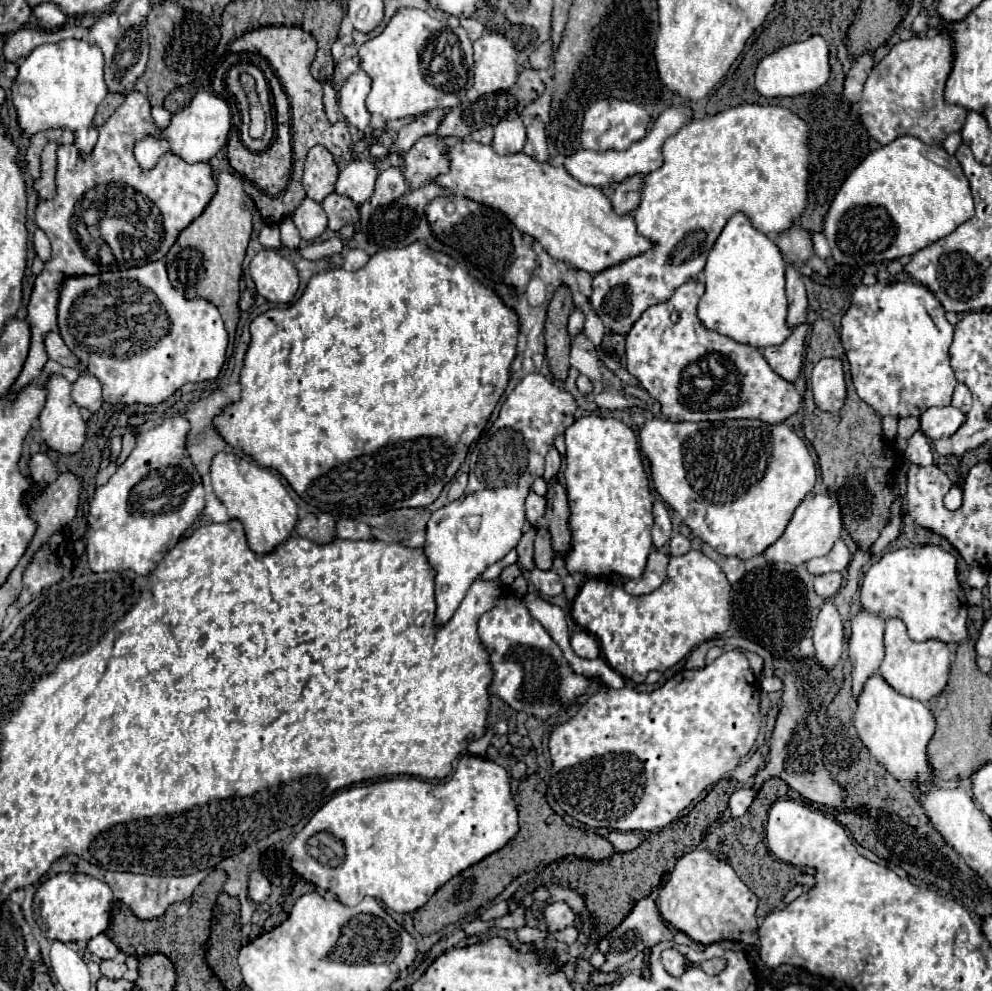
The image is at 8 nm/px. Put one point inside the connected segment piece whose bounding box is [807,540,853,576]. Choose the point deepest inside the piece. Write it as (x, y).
(838, 559)

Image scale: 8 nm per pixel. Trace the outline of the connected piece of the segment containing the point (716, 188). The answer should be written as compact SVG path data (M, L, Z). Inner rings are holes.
M743 104L731 110L723 110L719 114L715 114L713 118L701 118L701 120L691 120L687 126L683 126L677 134L673 134L671 138L665 140L663 144L663 166L651 174L647 174L645 178L645 188L643 188L643 200L639 204L639 208L633 212L635 216L635 224L637 224L637 232L645 238L649 238L651 242L655 242L655 248L645 252L641 258L635 256L619 266L613 266L601 274L597 274L593 278L593 294L591 294L591 304L595 308L595 312L599 314L599 318L603 320L605 328L611 332L619 332L619 334L627 334L629 328L635 324L635 320L653 304L665 302L683 282L691 280L693 276L697 276L707 260L709 250L713 248L717 236L721 234L725 222L737 214L743 212L751 218L753 226L757 230L761 230L763 234L779 234L785 232L787 228L791 228L791 224L795 222L795 218L799 218L805 212L807 206L807 182L809 182L809 126L805 126L805 122L801 122L801 118L797 118L797 114L793 114L789 108L781 108L781 106L761 106L761 104Z

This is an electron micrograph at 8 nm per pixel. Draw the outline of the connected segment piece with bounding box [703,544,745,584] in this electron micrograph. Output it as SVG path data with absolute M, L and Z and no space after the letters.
M703 544L703 552L705 552L709 558L713 558L713 560L723 568L725 576L727 576L733 584L739 582L739 580L745 576L745 564L743 564L743 560L721 556L721 554L717 554L709 544Z

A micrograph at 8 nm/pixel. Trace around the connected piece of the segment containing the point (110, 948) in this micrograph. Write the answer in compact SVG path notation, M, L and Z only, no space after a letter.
M99 934L99 936L91 938L91 940L87 942L87 950L89 950L93 956L97 956L99 960L113 960L113 958L119 954L117 946L115 946L105 934Z

